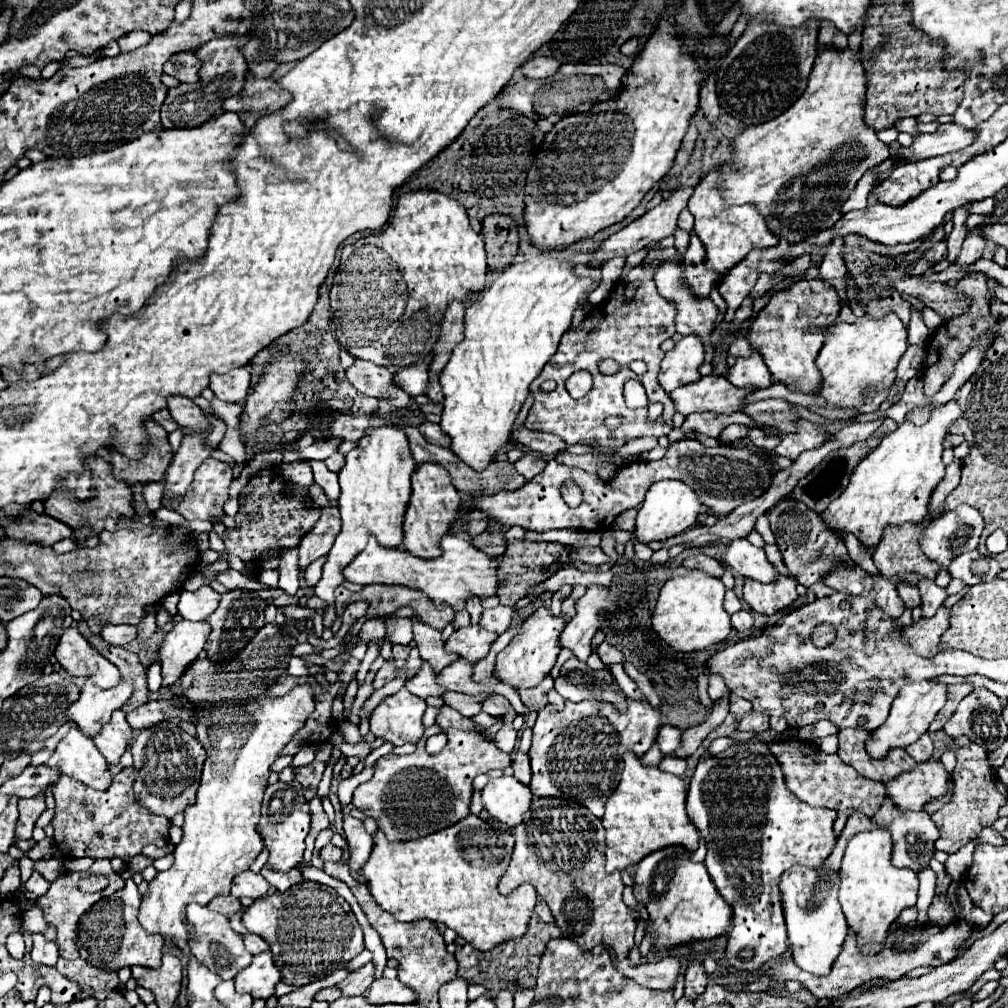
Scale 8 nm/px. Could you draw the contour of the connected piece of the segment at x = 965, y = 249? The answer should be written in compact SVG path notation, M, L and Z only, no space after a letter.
M974 231L974 235L966 235L966 241L962 245L962 253L960 253L956 265L966 267L966 265L974 263L976 259L982 257L984 247L986 247L986 239L982 239L982 235L978 235L978 231Z

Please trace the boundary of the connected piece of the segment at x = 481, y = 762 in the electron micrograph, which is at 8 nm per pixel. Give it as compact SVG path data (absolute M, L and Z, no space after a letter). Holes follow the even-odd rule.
M432 725L418 741L418 749L412 755L390 753L378 759L374 777L356 787L352 805L366 817L376 819L378 829L382 829L386 839L420 839L462 821L470 813L470 797L474 791L472 779L492 769L506 769L508 765L510 755L500 751L494 741L486 739L482 733L458 733L458 729L442 731L438 725ZM438 733L446 733L448 743L438 755L428 755L424 749L426 739Z

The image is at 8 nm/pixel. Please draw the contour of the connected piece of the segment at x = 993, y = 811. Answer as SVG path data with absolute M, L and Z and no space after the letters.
M970 743L956 751L956 769L952 773L954 793L950 801L936 813L932 813L932 821L940 829L940 839L936 841L936 849L944 853L956 853L962 845L978 837L984 827L990 827L998 819L998 809L1006 803L1006 799L996 791L994 773L986 763L984 747Z

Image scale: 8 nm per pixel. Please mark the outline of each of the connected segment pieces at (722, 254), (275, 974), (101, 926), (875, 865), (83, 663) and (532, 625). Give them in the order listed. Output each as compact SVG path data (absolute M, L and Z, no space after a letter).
M714 167L706 179L700 181L700 185L694 189L694 195L690 197L688 209L694 215L694 235L702 241L706 255L704 255L704 263L708 269L714 269L720 275L726 275L734 265L738 265L752 249L766 249L766 247L776 247L778 245L778 237L774 237L768 227L766 221L762 219L762 215L756 211L756 207L752 205L744 205L744 207L730 207L724 209L724 199L720 195L720 189L716 187L716 179L718 179L718 167Z
M260 953L254 955L250 967L242 969L236 977L236 991L238 993L248 993L252 999L270 999L274 995L274 987L282 981L282 973L272 961L272 953Z
M132 879L126 881L126 887L110 897L102 897L86 915L82 915L78 923L78 935L76 935L76 947L80 951L80 959L86 963L92 963L98 969L104 971L120 971L122 967L158 967L162 959L162 947L164 939L158 935L148 935L136 915L140 907L140 891Z
M886 829L858 833L846 847L840 869L838 899L846 915L848 927L856 933L858 949L862 953L878 953L884 947L888 929L896 923L906 907L916 905L918 875L912 869L896 869L890 863L892 839Z
M70 627L60 637L56 651L58 663L74 677L96 677L100 689L116 687L120 681L120 671L108 659L104 659L88 641L78 633L76 627Z
M542 605L534 615L530 615L522 623L522 631L510 641L510 645L498 653L496 665L494 665L494 675L502 681L508 683L514 689L520 687L536 687L554 667L556 657L560 653L558 647L558 637L564 627L564 617L554 617L546 605Z

